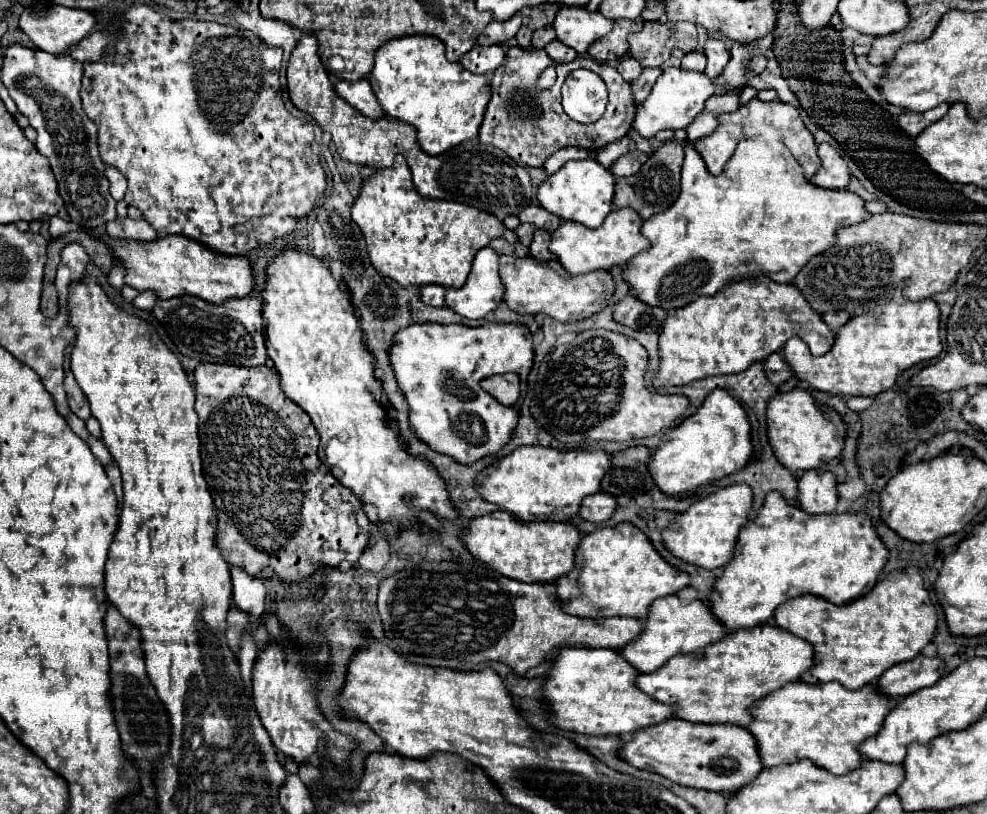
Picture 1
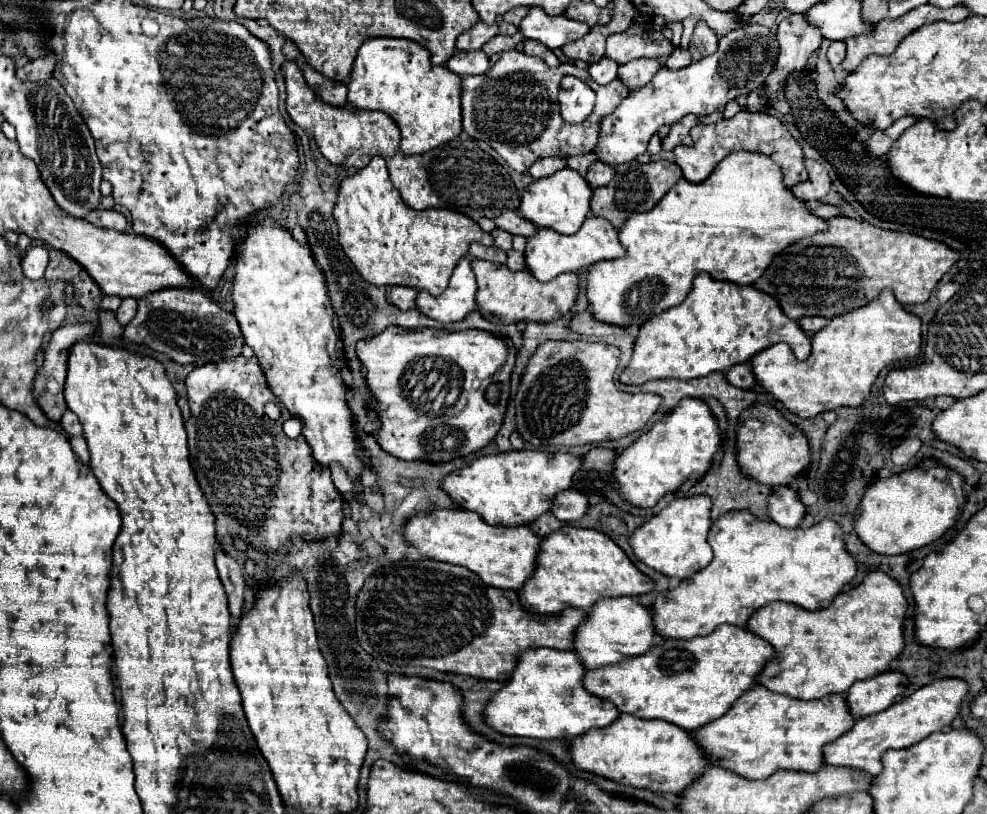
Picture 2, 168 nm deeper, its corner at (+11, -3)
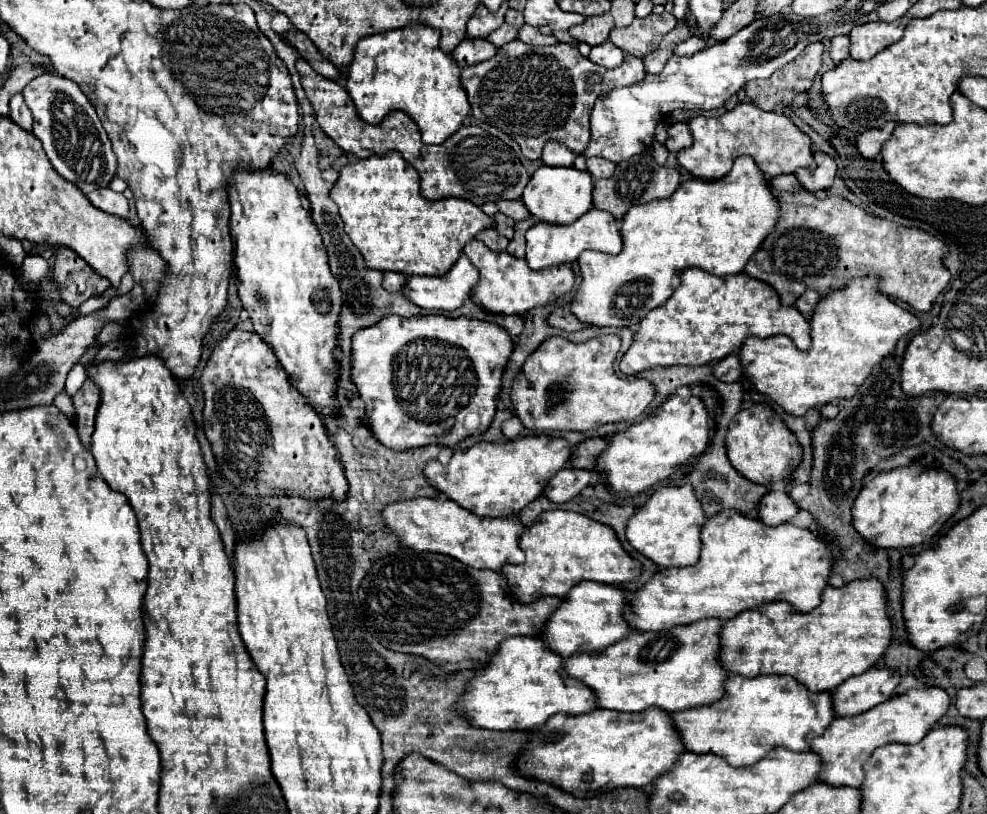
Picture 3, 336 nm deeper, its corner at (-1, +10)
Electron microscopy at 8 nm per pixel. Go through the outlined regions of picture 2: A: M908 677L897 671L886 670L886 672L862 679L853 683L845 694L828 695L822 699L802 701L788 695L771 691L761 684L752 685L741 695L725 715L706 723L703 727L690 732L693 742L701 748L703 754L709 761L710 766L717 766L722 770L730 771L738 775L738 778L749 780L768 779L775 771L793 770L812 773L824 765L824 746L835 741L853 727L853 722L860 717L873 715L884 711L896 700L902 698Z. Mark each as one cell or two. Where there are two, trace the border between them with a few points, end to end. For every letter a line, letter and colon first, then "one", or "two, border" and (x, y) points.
A: two, border (844, 694), (848, 712), (854, 719)

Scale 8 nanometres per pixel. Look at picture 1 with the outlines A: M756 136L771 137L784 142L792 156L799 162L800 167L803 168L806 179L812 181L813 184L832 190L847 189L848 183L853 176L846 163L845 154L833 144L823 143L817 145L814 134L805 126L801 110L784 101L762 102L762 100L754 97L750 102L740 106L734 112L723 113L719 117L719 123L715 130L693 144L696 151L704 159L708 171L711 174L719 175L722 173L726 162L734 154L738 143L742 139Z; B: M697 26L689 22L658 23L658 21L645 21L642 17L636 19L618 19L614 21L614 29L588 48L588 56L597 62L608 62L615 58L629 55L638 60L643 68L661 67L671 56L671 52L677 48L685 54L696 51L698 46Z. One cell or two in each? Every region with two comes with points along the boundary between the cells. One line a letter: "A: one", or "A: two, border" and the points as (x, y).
A: two, border (818, 145), (817, 156), (820, 160), (820, 166), (811, 177), (811, 180)
B: two, border (645, 21), (640, 30), (633, 33), (627, 39), (629, 54)

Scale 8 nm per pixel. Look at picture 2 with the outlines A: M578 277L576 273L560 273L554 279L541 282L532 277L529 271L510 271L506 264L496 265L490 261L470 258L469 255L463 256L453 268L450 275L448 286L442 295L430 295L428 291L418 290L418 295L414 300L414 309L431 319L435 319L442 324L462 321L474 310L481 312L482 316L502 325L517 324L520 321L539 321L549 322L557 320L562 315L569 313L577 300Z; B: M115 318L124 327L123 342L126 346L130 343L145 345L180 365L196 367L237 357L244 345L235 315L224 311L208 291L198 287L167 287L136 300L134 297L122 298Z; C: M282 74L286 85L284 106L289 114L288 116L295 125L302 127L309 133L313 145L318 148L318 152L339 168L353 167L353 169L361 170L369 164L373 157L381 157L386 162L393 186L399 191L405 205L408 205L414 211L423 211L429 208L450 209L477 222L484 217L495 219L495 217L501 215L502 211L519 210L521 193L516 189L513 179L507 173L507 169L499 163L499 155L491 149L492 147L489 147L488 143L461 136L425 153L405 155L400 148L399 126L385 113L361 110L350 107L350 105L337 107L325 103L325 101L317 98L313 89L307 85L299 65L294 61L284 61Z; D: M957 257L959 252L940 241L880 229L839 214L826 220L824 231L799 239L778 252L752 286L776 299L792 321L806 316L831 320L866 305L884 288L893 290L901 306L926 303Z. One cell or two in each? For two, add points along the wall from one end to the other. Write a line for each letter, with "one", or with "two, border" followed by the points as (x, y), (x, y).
A: two, border (471, 258), (469, 266), (476, 281), (474, 295), (476, 309)
B: two, border (136, 299), (136, 311), (124, 328)
C: one
D: one

